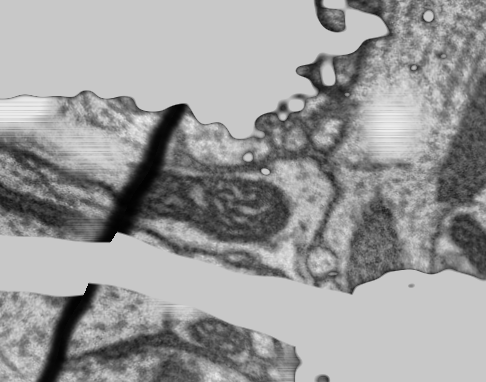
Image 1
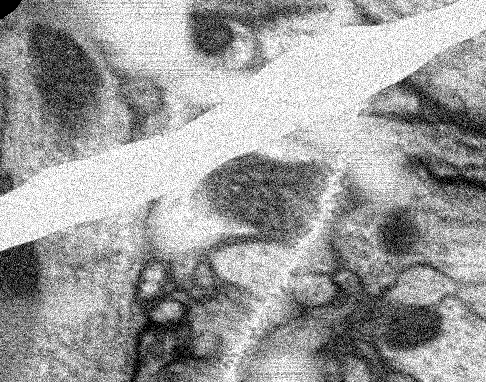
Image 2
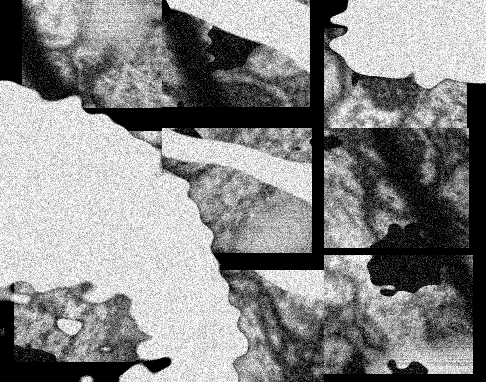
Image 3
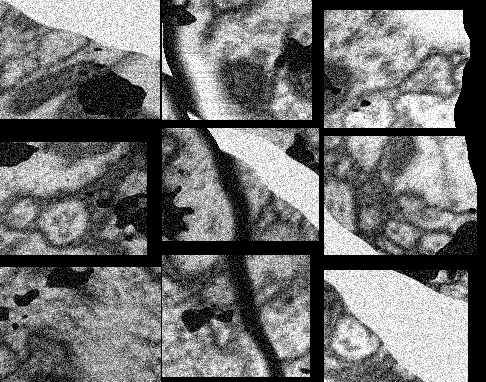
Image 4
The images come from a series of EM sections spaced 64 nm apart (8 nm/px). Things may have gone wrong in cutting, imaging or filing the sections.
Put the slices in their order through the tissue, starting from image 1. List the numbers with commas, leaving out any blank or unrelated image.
1, 2, 4, 3

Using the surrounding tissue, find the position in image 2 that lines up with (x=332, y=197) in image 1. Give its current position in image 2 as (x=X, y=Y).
(x=145, y=215)

